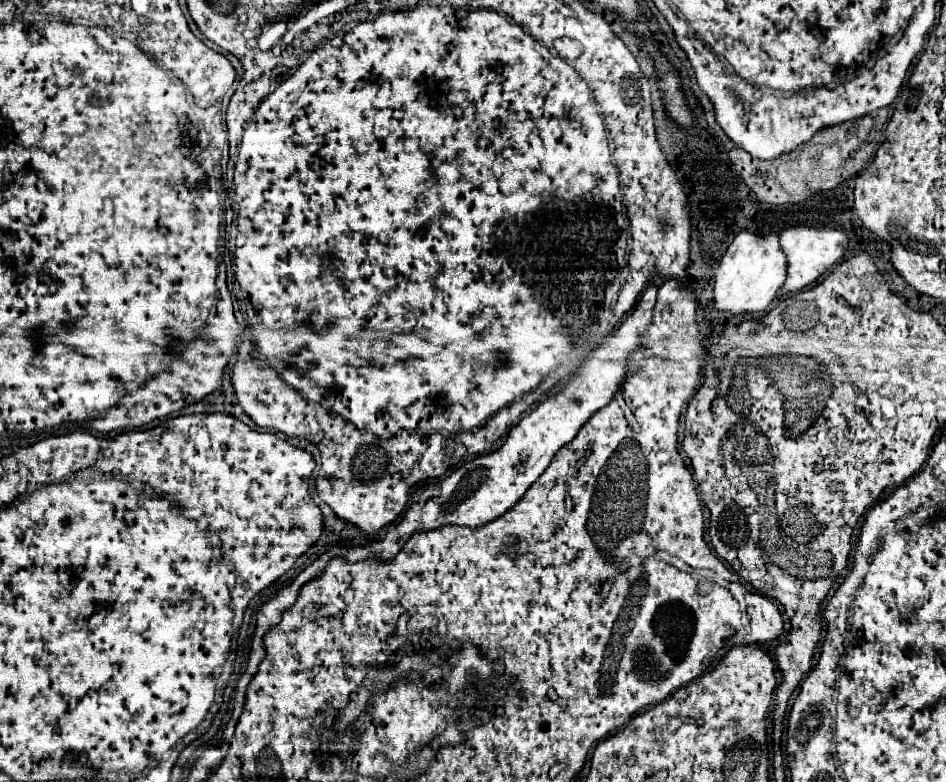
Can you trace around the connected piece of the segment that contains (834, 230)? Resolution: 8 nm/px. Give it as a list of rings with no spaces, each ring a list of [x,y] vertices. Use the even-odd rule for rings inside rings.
[[[788,227],[780,233],[780,245],[788,257],[788,277],[778,295],[788,295],[804,289],[838,263],[848,249],[848,235],[842,227]]]

